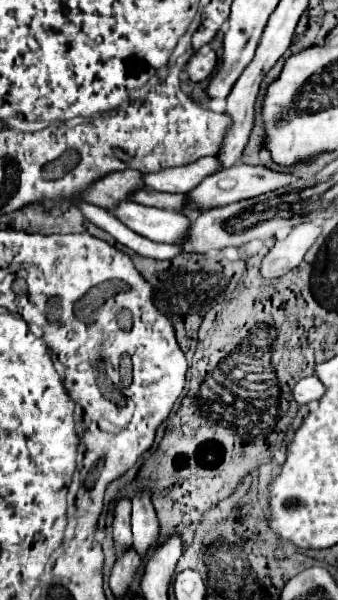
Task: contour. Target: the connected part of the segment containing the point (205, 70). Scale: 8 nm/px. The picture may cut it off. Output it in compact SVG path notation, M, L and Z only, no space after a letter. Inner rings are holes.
M208 49L206 53L196 53L188 65L186 65L186 71L190 75L192 81L202 81L202 79L208 79L214 69L216 69L216 63L218 63L218 55L214 49Z

